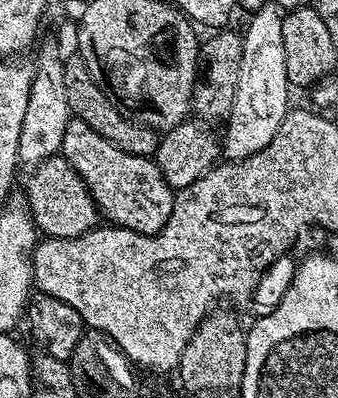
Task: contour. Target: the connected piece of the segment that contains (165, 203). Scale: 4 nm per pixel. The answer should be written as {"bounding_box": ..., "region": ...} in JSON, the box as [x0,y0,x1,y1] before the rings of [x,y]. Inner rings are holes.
{"bounding_box":[60,116,174,234],"region":[[[75,116],[69,117],[66,124],[60,154],[72,165],[74,172],[78,172],[82,176],[90,196],[96,202],[96,209],[111,225],[121,226],[139,234],[156,234],[167,224],[172,211],[174,191],[171,186],[166,184],[162,172],[152,158],[130,156],[126,152],[122,152],[122,148],[114,148],[114,144],[110,144],[110,140],[98,136],[98,132],[94,132],[94,128],[90,128],[90,124],[86,124]]]}

